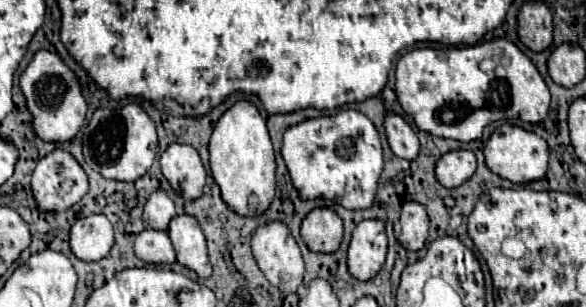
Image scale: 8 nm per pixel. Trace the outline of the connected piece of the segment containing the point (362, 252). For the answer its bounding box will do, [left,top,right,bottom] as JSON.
[347,219,387,281]

